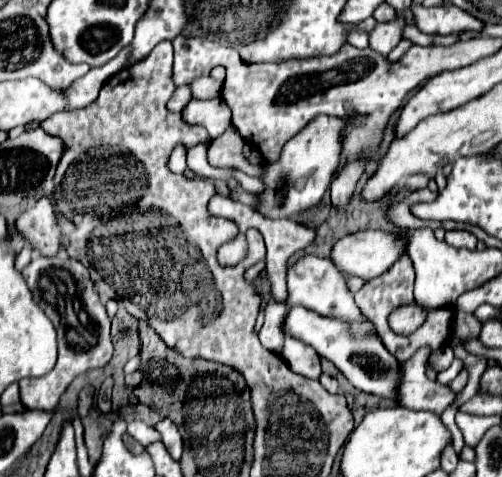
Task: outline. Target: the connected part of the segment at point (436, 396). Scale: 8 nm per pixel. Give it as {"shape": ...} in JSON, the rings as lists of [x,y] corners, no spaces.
{"shape":[[[422,346],[410,360],[400,364],[404,376],[398,404],[410,406],[412,410],[438,410],[438,414],[442,414],[456,400],[456,392],[426,376],[424,362],[428,356],[430,348]]]}

